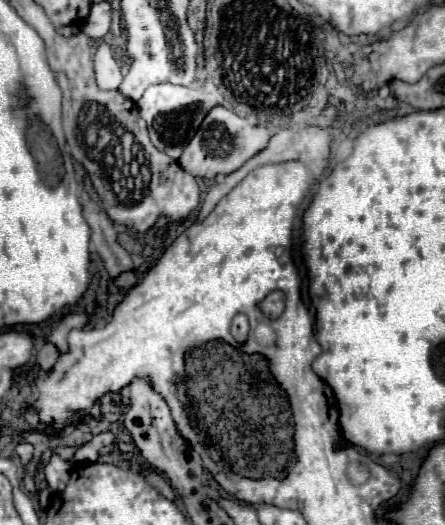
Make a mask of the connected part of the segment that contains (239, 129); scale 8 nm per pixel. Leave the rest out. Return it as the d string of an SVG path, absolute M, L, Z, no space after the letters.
M214 106L202 120L198 132L194 134L192 142L184 148L184 154L180 156L178 162L192 176L212 180L218 174L232 174L234 170L238 170L248 158L252 158L256 152L266 148L268 138L270 138L270 130L266 126L250 124L246 118L238 116L226 106Z

